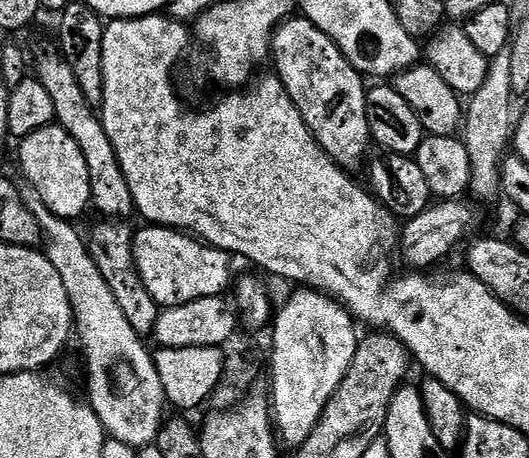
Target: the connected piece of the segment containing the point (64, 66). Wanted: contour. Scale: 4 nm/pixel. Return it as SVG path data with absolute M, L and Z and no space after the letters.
M54 43L51 44L39 44L35 48L35 58L33 54L34 79L39 80L41 86L45 86L45 91L49 93L49 98L53 98L58 127L65 129L69 138L73 138L73 142L77 142L77 146L81 146L81 154L85 154L85 166L89 166L89 186L94 211L99 211L100 217L110 218L116 222L122 221L127 218L127 215L135 212L135 203L133 194L129 194L129 182L125 182L121 162L117 162L117 150L113 146L113 142L109 142L109 134L105 134L105 126L96 105L91 104L89 98L85 98L85 90L81 90L81 85L77 82L77 74L73 74L73 66L69 66L69 62L64 58L60 49Z

